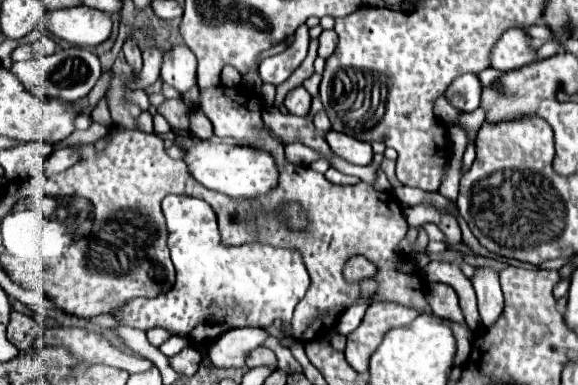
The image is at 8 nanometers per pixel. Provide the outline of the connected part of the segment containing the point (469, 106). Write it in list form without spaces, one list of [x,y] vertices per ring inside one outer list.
[[[466,73],[462,77],[458,77],[458,81],[454,81],[454,85],[450,85],[450,89],[446,91],[446,99],[460,111],[470,113],[474,109],[480,107],[480,99],[482,99],[482,83],[478,79],[478,75],[474,73]]]

